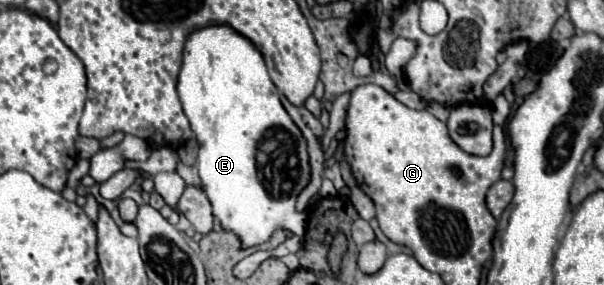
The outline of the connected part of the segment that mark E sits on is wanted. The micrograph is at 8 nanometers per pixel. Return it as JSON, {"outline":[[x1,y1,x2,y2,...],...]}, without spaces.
{"outline":[[214,25,188,35,182,57,178,95,200,145,196,165,214,217,222,229,236,233,242,249,266,243,276,229,290,231,302,239,307,230,308,214,296,211,296,197,310,183,306,139,282,107,278,89,270,81,260,51,228,25]]}

